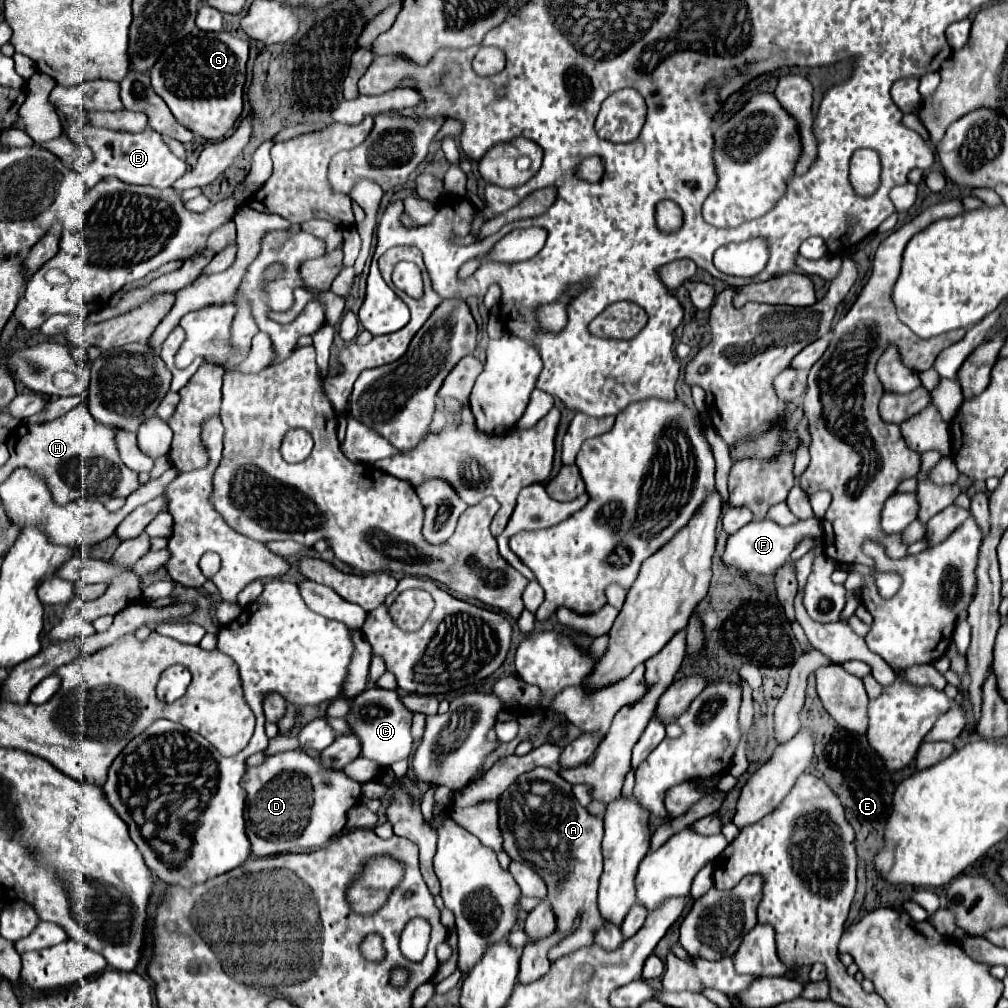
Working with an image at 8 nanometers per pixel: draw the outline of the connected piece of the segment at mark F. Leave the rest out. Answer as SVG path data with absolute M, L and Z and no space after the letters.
M810 518L802 520L793 527L781 527L771 519L763 519L763 521L751 521L749 525L741 527L741 531L729 535L727 539L727 547L725 547L725 555L723 561L731 563L739 569L743 569L745 573L759 573L759 575L773 575L773 571L777 571L777 567L785 565L785 561L789 561L791 551L795 549L795 545L803 538L821 537L823 535L820 520Z

